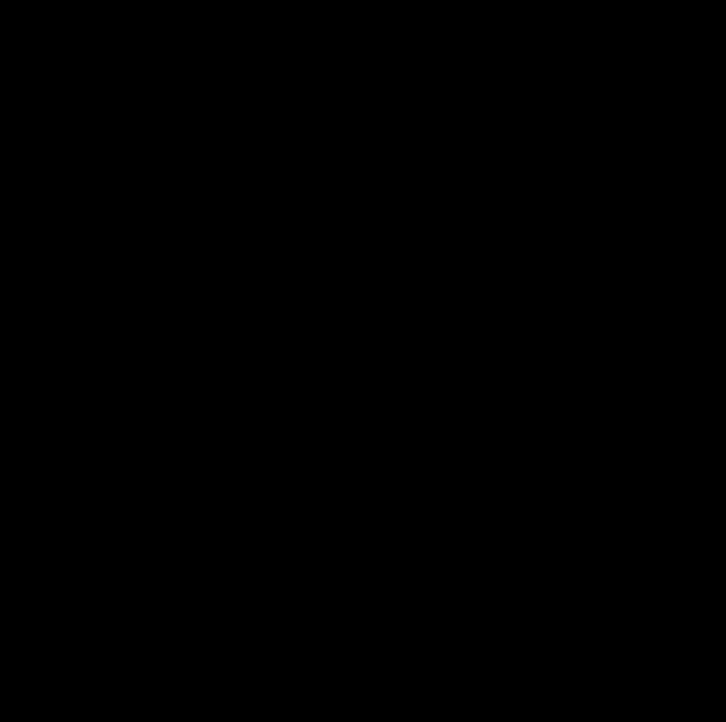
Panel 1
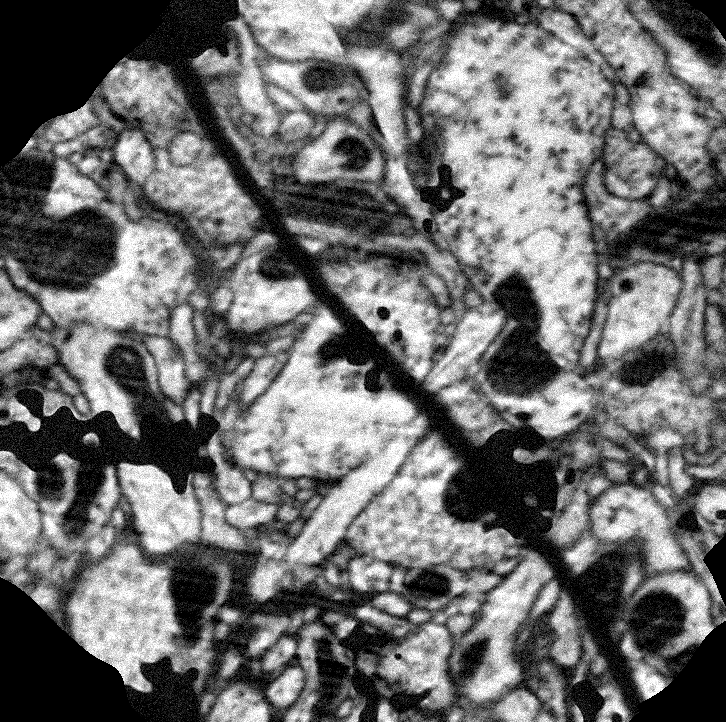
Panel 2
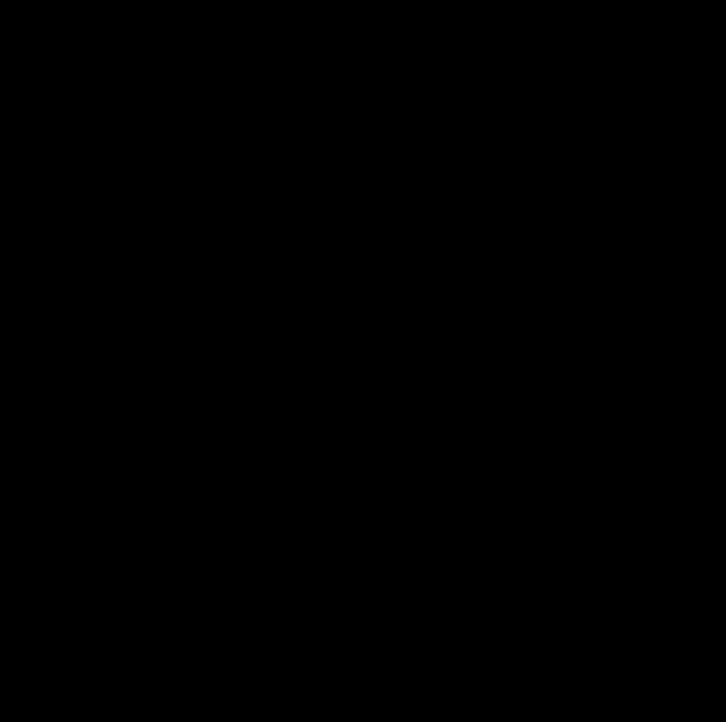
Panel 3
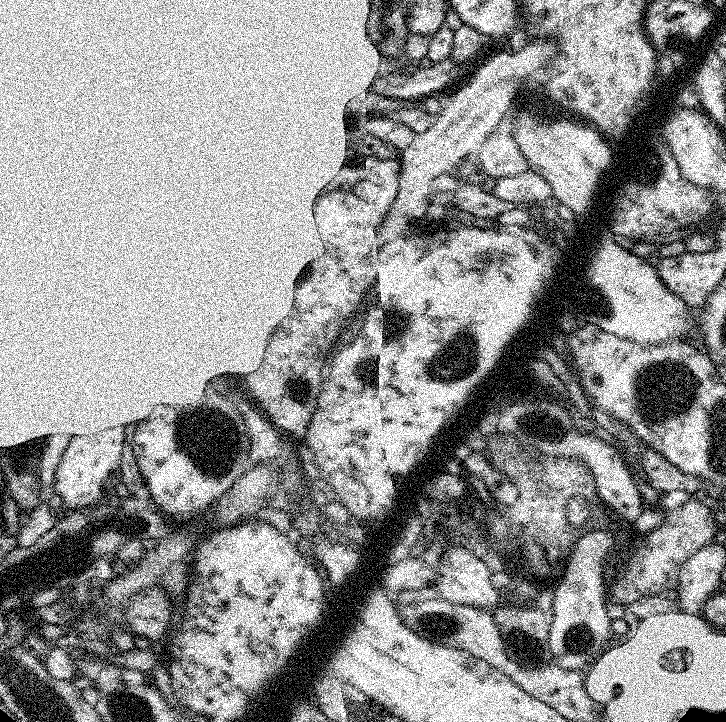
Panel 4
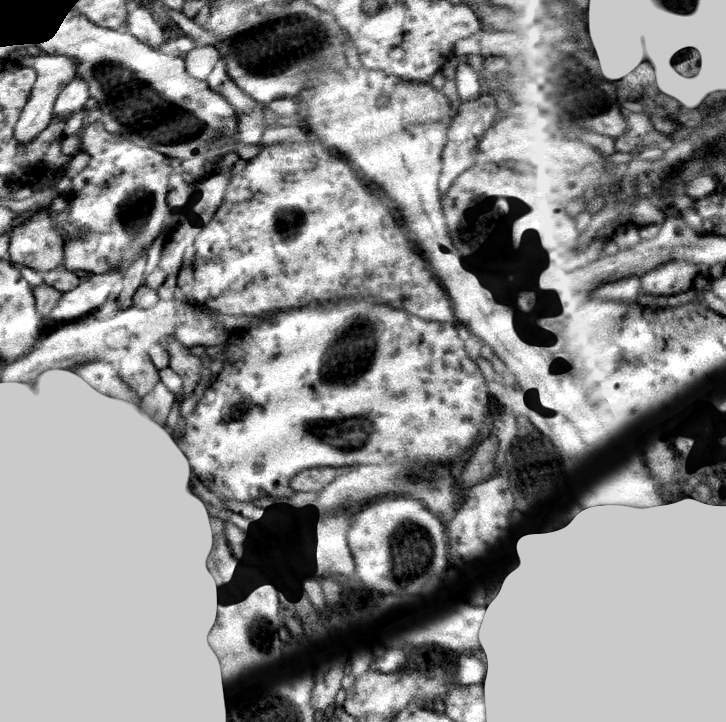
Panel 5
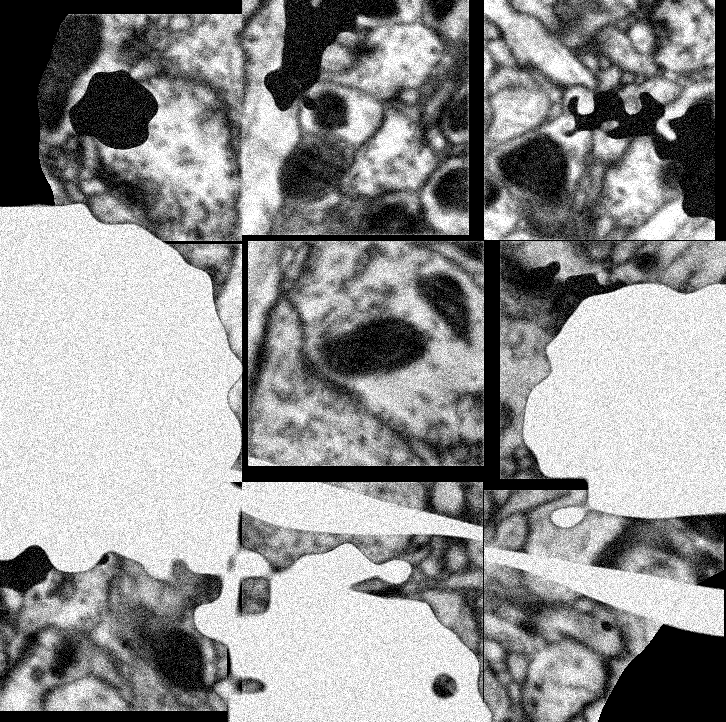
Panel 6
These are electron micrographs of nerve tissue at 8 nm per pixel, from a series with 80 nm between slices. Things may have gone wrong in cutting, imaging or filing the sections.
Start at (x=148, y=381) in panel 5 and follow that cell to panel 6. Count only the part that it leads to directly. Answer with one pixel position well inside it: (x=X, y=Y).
(x=512, y=532)

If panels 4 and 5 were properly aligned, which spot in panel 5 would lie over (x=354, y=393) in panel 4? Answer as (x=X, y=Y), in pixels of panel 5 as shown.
(x=382, y=341)

